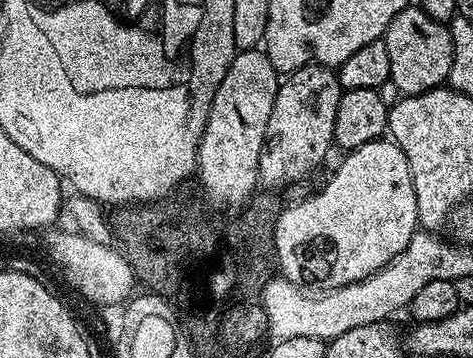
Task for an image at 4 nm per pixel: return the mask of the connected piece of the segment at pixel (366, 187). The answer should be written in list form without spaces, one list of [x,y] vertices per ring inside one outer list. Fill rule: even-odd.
[[[392,140],[368,142],[359,148],[348,151],[344,157],[341,167],[330,176],[329,183],[318,194],[313,194],[310,198],[305,198],[302,202],[295,203],[294,206],[286,205],[282,209],[281,215],[277,217],[277,223],[275,224],[275,262],[279,270],[281,266],[280,273],[291,282],[298,284],[314,282],[315,285],[321,286],[317,288],[328,288],[331,290],[338,290],[338,288],[347,284],[355,284],[359,280],[379,272],[392,258],[399,256],[399,252],[403,252],[403,248],[407,248],[411,236],[417,233],[419,229],[417,209],[415,208],[415,188],[411,180],[411,168],[407,164],[407,156],[398,148],[396,142]]]

